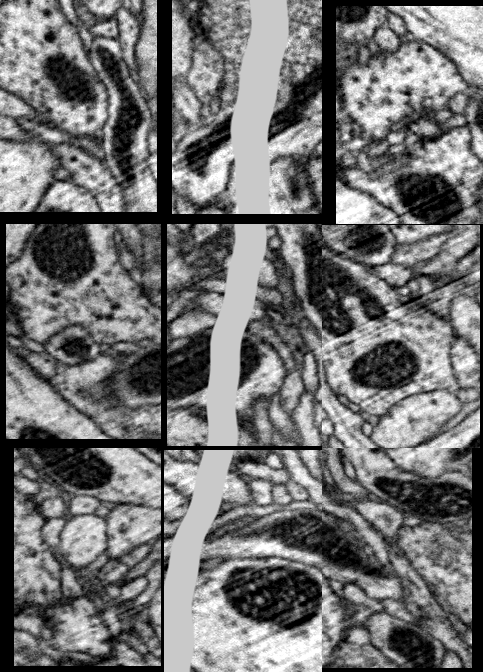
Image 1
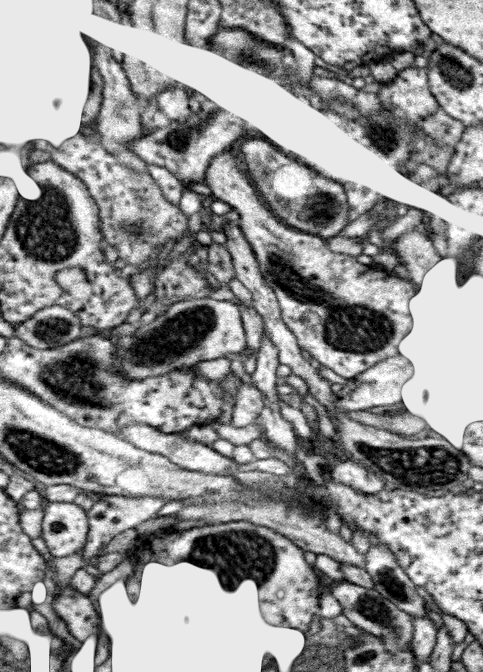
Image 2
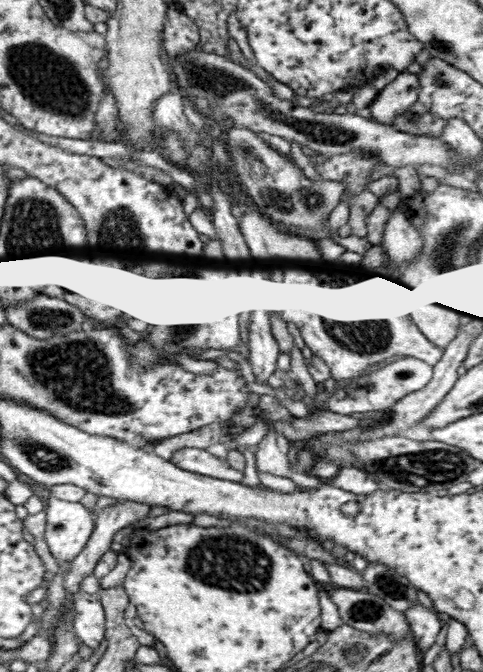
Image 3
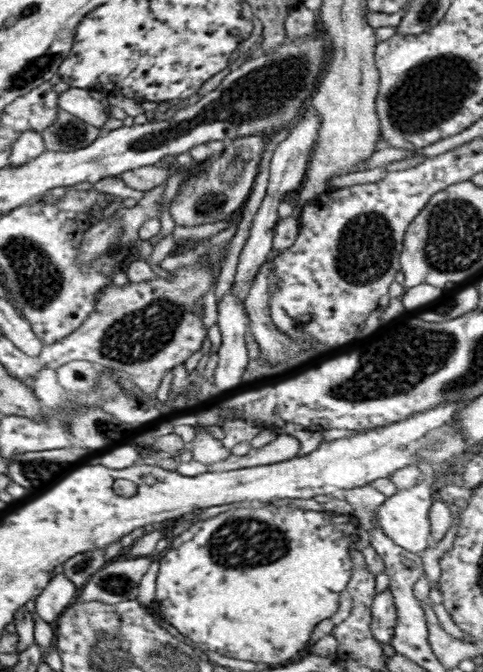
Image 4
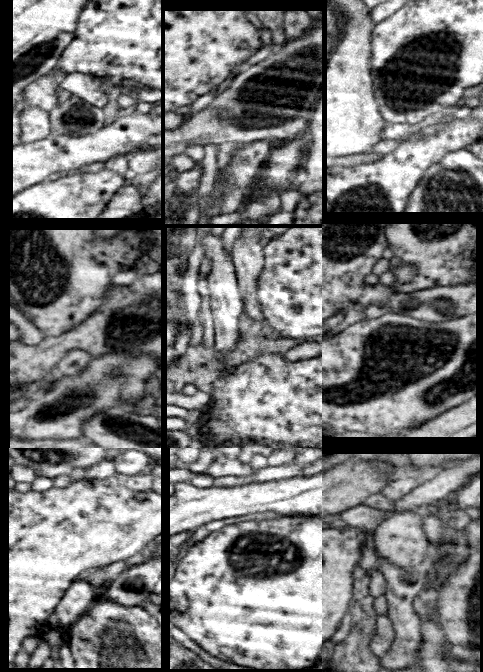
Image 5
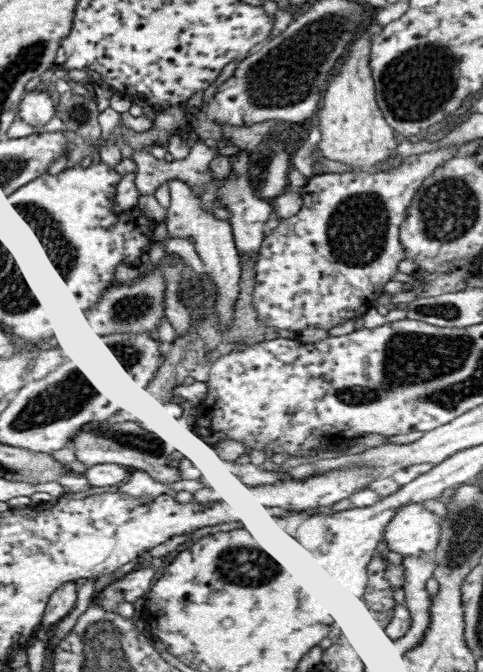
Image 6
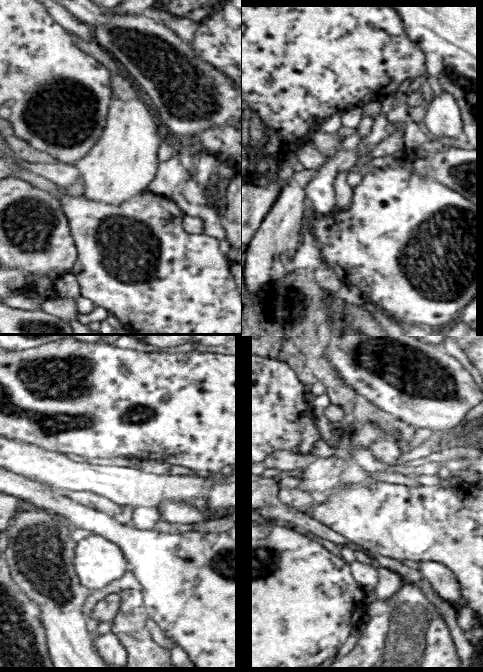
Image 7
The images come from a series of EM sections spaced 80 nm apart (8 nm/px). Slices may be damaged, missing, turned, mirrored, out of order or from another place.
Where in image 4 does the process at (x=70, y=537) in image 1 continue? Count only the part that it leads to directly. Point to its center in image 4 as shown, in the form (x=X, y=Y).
(x=404, y=520)

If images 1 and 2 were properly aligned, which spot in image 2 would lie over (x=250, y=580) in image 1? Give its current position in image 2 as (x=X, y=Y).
(x=209, y=549)

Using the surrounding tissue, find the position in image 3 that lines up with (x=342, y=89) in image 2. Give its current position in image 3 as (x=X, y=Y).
(x=319, y=120)

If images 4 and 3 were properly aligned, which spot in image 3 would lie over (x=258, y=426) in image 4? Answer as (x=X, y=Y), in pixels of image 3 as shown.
(x=218, y=438)

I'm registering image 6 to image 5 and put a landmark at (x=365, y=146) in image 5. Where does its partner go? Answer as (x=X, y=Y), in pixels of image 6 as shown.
(x=368, y=152)

